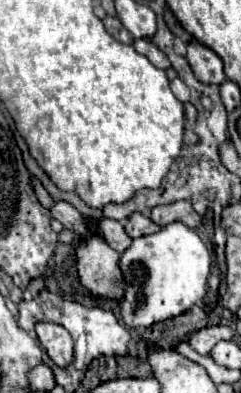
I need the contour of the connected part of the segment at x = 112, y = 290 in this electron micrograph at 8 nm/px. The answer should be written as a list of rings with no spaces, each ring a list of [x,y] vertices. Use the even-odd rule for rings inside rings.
[[[90,236],[76,248],[80,282],[92,296],[120,300],[124,282],[118,268],[118,252],[112,250],[102,236]]]

